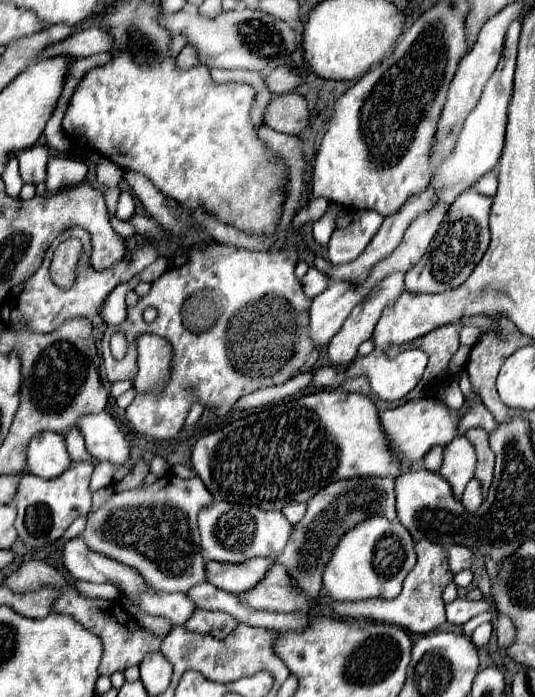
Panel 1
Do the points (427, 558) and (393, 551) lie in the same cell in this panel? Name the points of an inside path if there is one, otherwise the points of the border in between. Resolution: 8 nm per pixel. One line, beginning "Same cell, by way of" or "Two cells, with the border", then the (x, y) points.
Two cells, with the border (334, 602), (367, 600), (370, 598), (394, 599), (402, 591), (406, 576), (416, 565), (415, 542)

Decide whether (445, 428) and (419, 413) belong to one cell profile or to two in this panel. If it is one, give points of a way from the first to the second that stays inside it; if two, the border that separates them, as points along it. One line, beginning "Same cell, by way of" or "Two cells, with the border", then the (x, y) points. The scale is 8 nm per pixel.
Same cell, by way of (443, 424), (422, 419)

